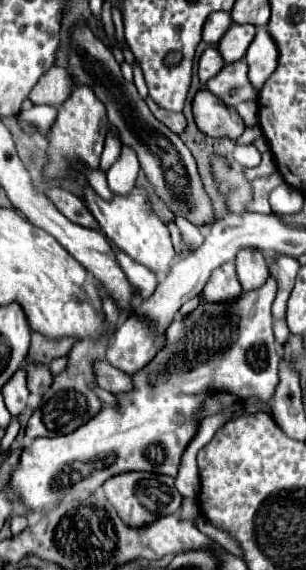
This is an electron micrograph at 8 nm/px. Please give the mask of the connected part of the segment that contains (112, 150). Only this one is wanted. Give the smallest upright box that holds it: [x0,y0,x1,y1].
[101,130,121,172]

